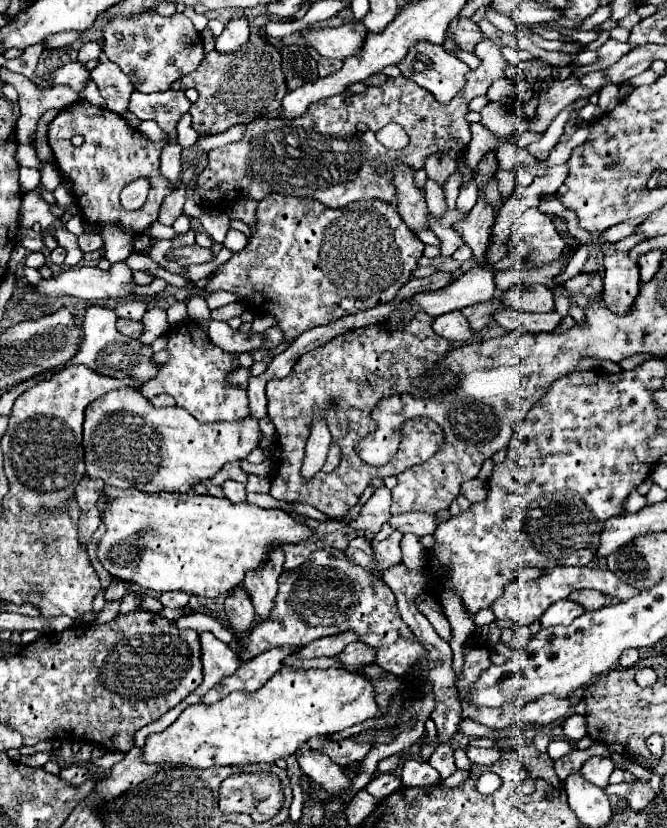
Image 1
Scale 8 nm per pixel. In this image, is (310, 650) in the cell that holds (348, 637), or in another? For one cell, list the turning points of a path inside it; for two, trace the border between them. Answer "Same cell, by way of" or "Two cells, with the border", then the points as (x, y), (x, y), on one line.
Same cell, by way of (330, 649)

